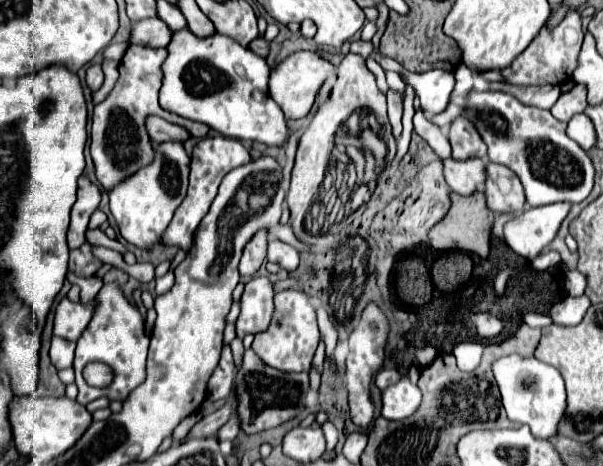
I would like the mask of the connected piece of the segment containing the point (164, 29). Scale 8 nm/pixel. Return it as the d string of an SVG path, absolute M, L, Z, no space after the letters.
M149 18L149 20L141 20L133 24L131 44L141 44L151 48L169 46L171 34L173 32L169 30L169 26L165 26L165 22L161 22L159 18Z

